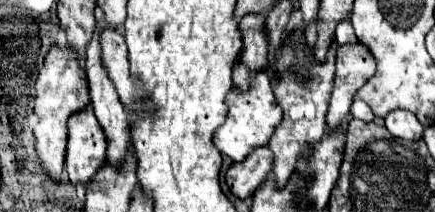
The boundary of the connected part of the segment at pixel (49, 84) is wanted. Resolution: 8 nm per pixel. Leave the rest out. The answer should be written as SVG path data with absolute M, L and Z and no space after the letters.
M53 46L45 58L45 64L39 72L37 84L35 84L35 116L37 124L33 126L35 134L35 150L41 168L49 174L53 182L61 180L63 164L65 164L65 146L67 146L67 120L71 114L83 110L89 104L89 90L87 90L87 78L81 62L75 58L73 50L59 50Z

